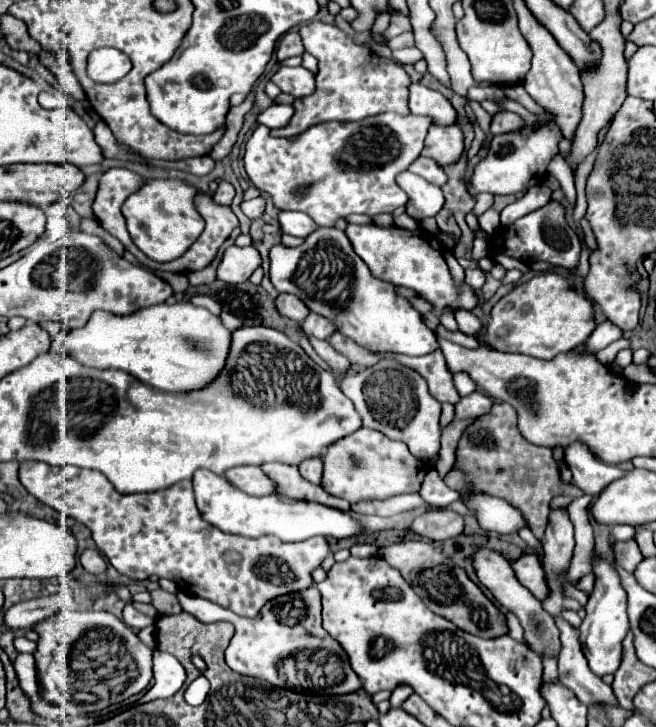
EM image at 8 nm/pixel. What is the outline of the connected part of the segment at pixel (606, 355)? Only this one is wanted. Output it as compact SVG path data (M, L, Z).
M621 338L608 345L605 349L599 351L596 356L601 363L610 365L615 359L617 353L626 348L629 348L629 340Z

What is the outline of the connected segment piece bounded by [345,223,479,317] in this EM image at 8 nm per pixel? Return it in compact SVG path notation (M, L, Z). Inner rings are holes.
M349 223L345 233L347 233L349 241L353 243L355 253L365 261L365 265L369 267L373 277L377 277L381 281L389 281L393 285L413 289L421 299L431 303L437 317L441 317L447 307L453 313L457 309L471 311L477 307L479 297L475 295L475 291L467 283L457 285L453 281L449 267L443 259L443 245L437 239L437 235L431 235L425 229L405 231L399 227L355 225L355 223Z

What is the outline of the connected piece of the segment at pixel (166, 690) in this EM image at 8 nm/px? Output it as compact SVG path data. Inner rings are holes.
M155 651L155 655L153 655L153 685L141 697L141 703L175 695L181 689L183 681L185 681L183 665L177 663L177 659L173 655Z

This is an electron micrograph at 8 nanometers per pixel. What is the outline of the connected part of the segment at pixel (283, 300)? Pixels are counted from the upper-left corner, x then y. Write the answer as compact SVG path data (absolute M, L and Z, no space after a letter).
M281 293L277 297L277 309L281 315L297 321L297 323L303 323L305 317L311 313L309 307L305 303L301 303L301 299L297 299L297 295L289 295L289 293Z

